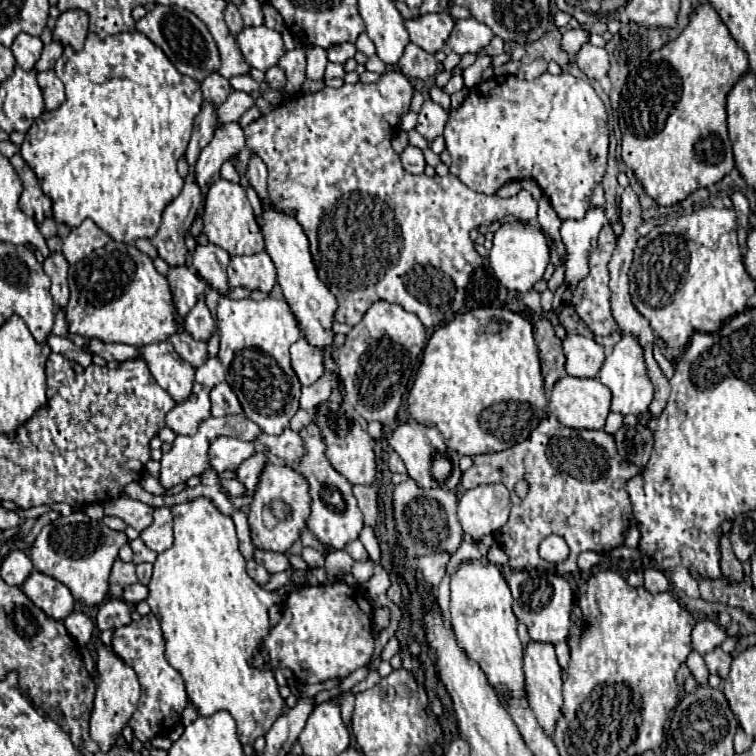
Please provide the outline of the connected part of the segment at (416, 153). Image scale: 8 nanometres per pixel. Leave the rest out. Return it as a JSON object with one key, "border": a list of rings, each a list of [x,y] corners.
{"border":[[[407,147],[407,149],[401,153],[401,163],[403,163],[405,171],[409,171],[409,173],[413,173],[413,175],[423,173],[423,169],[425,169],[423,151],[417,149],[417,147]]]}

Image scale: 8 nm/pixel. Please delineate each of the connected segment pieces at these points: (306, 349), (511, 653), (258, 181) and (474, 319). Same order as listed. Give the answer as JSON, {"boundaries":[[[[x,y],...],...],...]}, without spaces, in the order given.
{"boundaries":[[[[303,337],[291,345],[291,367],[297,373],[301,385],[313,385],[319,377],[323,377],[325,369],[321,359],[321,353]]],[[[487,559],[461,561],[451,573],[451,623],[457,643],[479,663],[487,681],[501,695],[523,697],[523,649],[511,605],[511,591],[503,573]]],[[[253,157],[249,161],[247,179],[249,179],[251,187],[257,191],[259,199],[269,199],[269,193],[267,193],[267,167],[263,165],[263,161],[259,157]]],[[[473,309],[439,327],[425,351],[407,397],[409,415],[437,427],[449,449],[475,457],[505,451],[525,441],[547,415],[533,327],[507,309]]]]}

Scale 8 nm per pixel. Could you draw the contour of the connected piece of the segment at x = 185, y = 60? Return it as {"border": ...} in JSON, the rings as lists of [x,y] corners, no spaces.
{"border":[[[155,5],[143,19],[137,21],[137,31],[145,33],[157,47],[163,49],[163,53],[169,57],[169,61],[183,73],[197,81],[203,81],[211,73],[219,69],[219,51],[217,45],[207,31],[205,23],[195,17],[191,11],[181,7],[163,7]]]}

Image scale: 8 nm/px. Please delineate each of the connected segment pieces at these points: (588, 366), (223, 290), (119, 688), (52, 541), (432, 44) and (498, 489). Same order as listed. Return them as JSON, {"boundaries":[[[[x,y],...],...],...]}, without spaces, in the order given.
{"boundaries":[[[[567,335],[563,339],[563,353],[565,353],[565,371],[571,377],[593,379],[597,377],[603,361],[605,351],[603,347],[585,335]]],[[[197,245],[193,253],[193,269],[197,275],[201,275],[207,285],[211,285],[215,291],[221,295],[229,295],[229,277],[227,277],[227,263],[229,263],[229,253],[223,251],[217,245]]],[[[103,645],[97,651],[97,671],[99,671],[99,687],[95,691],[95,705],[91,713],[91,739],[101,747],[101,751],[109,751],[115,745],[115,739],[121,735],[121,729],[129,723],[133,711],[139,701],[139,681],[135,671],[121,661],[121,657],[113,655],[109,645]]],[[[71,513],[69,517],[59,517],[51,527],[37,535],[31,547],[31,561],[43,575],[65,583],[75,601],[91,607],[105,599],[109,591],[109,571],[123,543],[127,543],[125,533],[111,531],[101,521],[91,521],[85,513]]],[[[447,11],[427,13],[423,17],[405,21],[405,27],[415,45],[419,45],[421,49],[435,55],[437,51],[441,51],[445,47],[451,31],[455,27],[455,19]]],[[[479,485],[469,489],[459,499],[457,515],[463,525],[463,531],[469,533],[473,539],[483,535],[493,535],[501,529],[511,511],[511,499],[507,487],[497,485]]]]}

